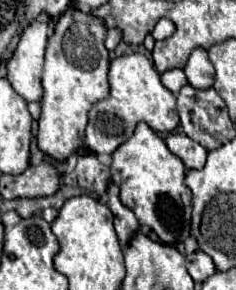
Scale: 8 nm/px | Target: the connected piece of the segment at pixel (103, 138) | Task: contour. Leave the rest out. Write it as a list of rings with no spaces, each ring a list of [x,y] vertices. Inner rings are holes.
[[[143,54],[119,56],[109,68],[111,94],[107,100],[97,102],[89,112],[89,124],[85,132],[85,144],[95,154],[113,154],[127,138],[131,138],[135,126],[145,122],[155,132],[173,132],[179,126],[175,108],[175,94],[161,84],[159,72]]]

